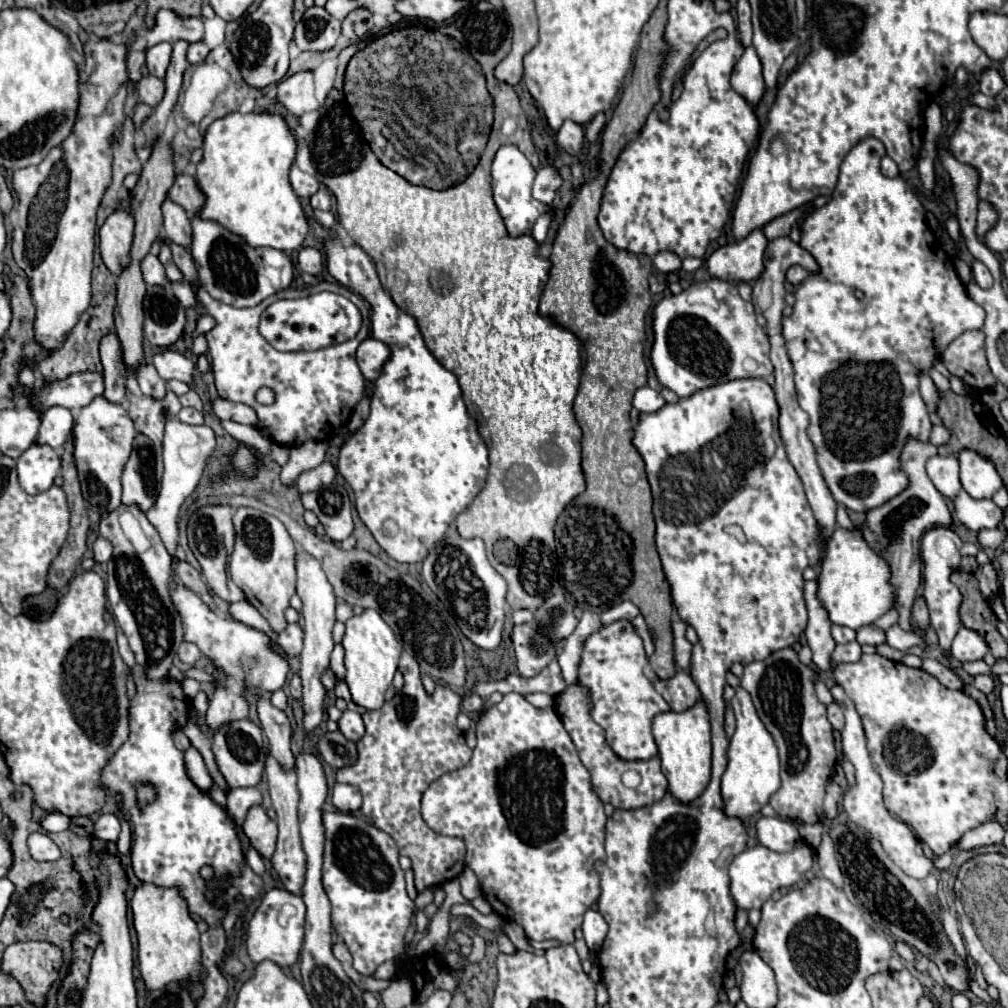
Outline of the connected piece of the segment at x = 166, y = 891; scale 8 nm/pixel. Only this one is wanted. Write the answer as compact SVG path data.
M141 884L133 894L133 926L137 932L137 958L139 958L139 970L141 978L145 980L147 990L159 990L167 986L169 982L177 982L183 988L189 990L189 996L193 1002L199 1002L203 998L203 980L207 976L205 966L201 964L200 932L197 924L191 920L187 902L179 896L177 888L155 888L155 884Z

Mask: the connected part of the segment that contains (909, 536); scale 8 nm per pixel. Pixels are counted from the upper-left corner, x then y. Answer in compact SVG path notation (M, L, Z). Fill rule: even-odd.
M907 440L901 462L903 462L903 472L909 476L909 488L903 490L899 496L889 500L887 504L873 508L867 512L863 520L863 540L869 544L869 548L879 554L891 570L891 586L895 588L895 602L893 608L899 614L899 626L903 630L909 630L909 616L911 616L911 606L915 602L915 594L921 586L921 556L919 556L919 540L921 536L933 528L933 526L945 526L949 528L953 524L951 512L945 504L945 498L939 494L939 490L931 484L927 472L925 472L925 462L927 458L935 456L937 448L933 444L923 444L919 440Z

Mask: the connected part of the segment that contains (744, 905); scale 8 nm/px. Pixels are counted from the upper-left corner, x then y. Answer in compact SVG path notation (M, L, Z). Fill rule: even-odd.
M799 842L797 848L789 854L777 854L765 846L755 846L755 848L741 852L731 862L731 866L729 866L729 878L731 878L729 892L731 892L737 908L741 908L741 910L761 908L763 902L767 902L771 898L773 890L795 886L811 866L813 866L813 850L805 842Z

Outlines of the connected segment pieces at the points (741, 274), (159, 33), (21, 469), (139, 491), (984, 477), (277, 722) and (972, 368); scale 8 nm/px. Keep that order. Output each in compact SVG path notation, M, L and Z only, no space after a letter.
M753 230L743 240L717 248L705 262L709 276L727 282L751 282L763 272L763 252L767 240L761 230Z
M159 10L155 28L137 34L135 42L131 44L131 50L129 50L129 56L127 56L127 74L129 74L129 80L131 82L139 82L141 80L141 66L145 64L145 52L151 46L155 46L159 42L175 42L175 40L181 40L181 38L187 40L187 42L201 42L203 40L203 22L201 22L201 18L197 18L197 16L195 18L179 18L171 10Z
M33 444L17 458L19 484L27 494L39 494L53 486L55 476L59 474L61 460L53 448Z
M137 434L133 442L133 454L123 470L121 504L135 504L141 512L147 512L161 488L163 460L147 436Z
M963 450L959 452L957 458L961 466L959 470L961 486L971 498L975 500L991 498L1003 486L999 474L995 472L995 466L989 460L983 460L977 452Z
M257 696L257 714L259 714L259 722L263 728L263 734L269 742L271 754L285 766L285 768L293 768L295 766L295 758L289 750L289 740L291 740L291 726L287 716L283 714L283 710L275 708L267 696Z
M981 330L963 332L943 352L945 368L977 390L989 390L997 384L985 358L985 334Z

